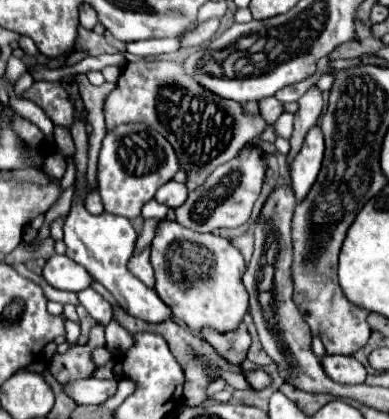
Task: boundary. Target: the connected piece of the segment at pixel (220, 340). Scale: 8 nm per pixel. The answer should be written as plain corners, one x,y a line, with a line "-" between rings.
241,324
235,332
227,332
227,334
217,334
209,328
205,328
201,332
201,336
215,348
215,352
219,356
223,356
229,364
241,364
247,358
247,350
251,346
251,336
245,328
245,324

